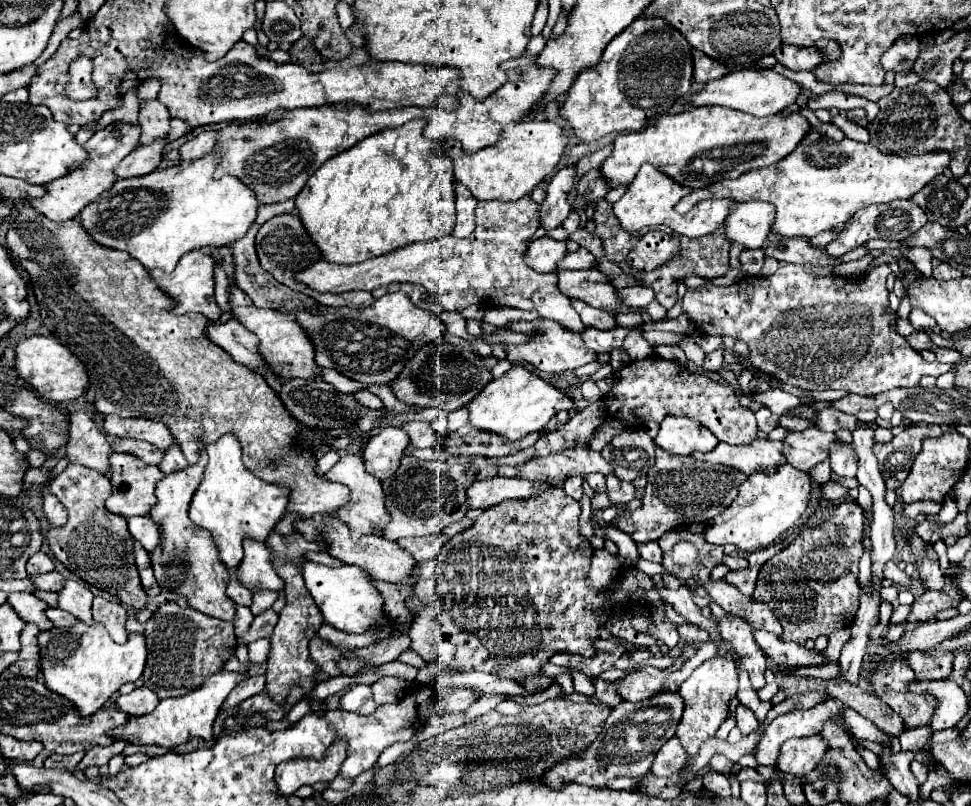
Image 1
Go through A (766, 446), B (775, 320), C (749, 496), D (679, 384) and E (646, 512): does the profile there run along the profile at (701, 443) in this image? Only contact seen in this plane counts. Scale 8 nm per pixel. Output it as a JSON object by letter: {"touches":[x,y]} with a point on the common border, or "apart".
{"A":{"touches":[706,451]},"B":"apart","C":"apart","D":{"touches":[695,421]},"E":{"touches":[670,452]}}

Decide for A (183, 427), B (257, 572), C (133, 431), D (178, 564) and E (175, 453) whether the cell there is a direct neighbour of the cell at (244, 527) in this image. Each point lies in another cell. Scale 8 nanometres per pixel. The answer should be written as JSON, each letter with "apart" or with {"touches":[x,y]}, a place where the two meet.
{"A":{"touches":[249,469]},"B":{"touches":[242,546]},"C":"apart","D":{"touches":[199,525]},"E":"apart"}

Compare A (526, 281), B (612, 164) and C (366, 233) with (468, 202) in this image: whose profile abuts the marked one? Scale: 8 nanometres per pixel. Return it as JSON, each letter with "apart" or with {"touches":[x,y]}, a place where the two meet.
{"A":{"touches":[474,225]},"B":"apart","C":{"touches":[454,207]}}

